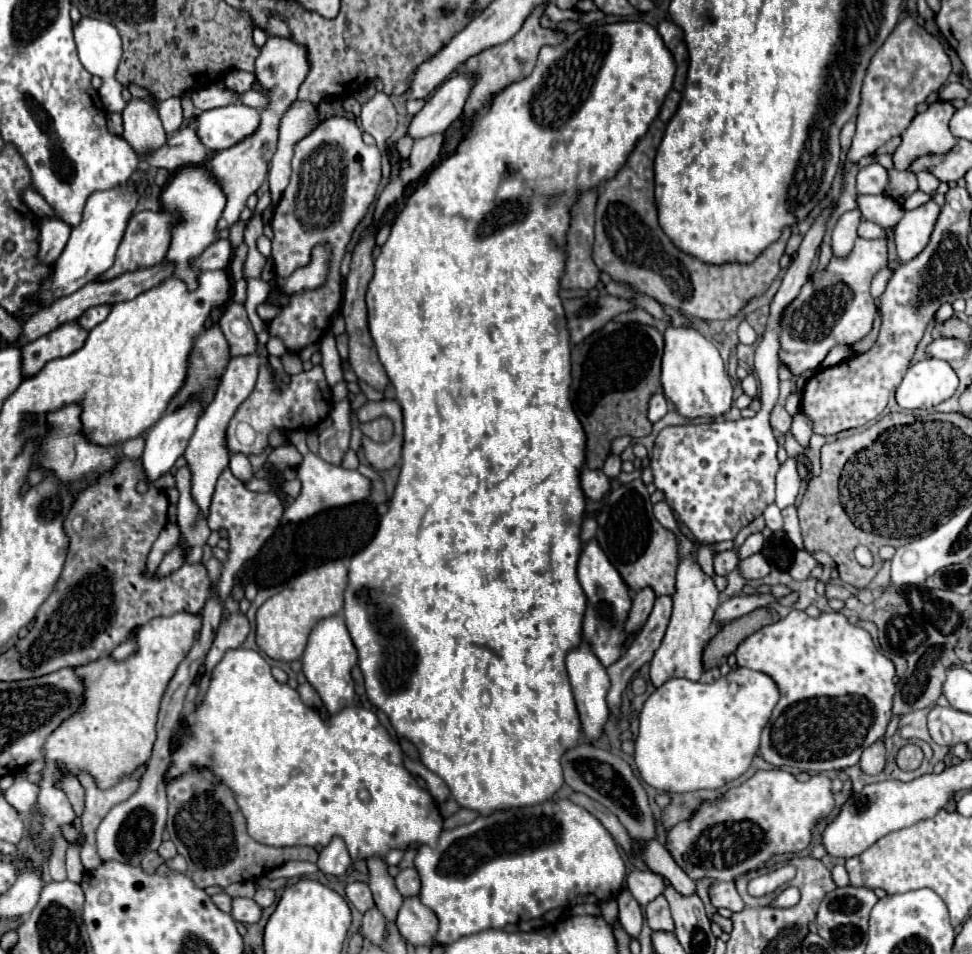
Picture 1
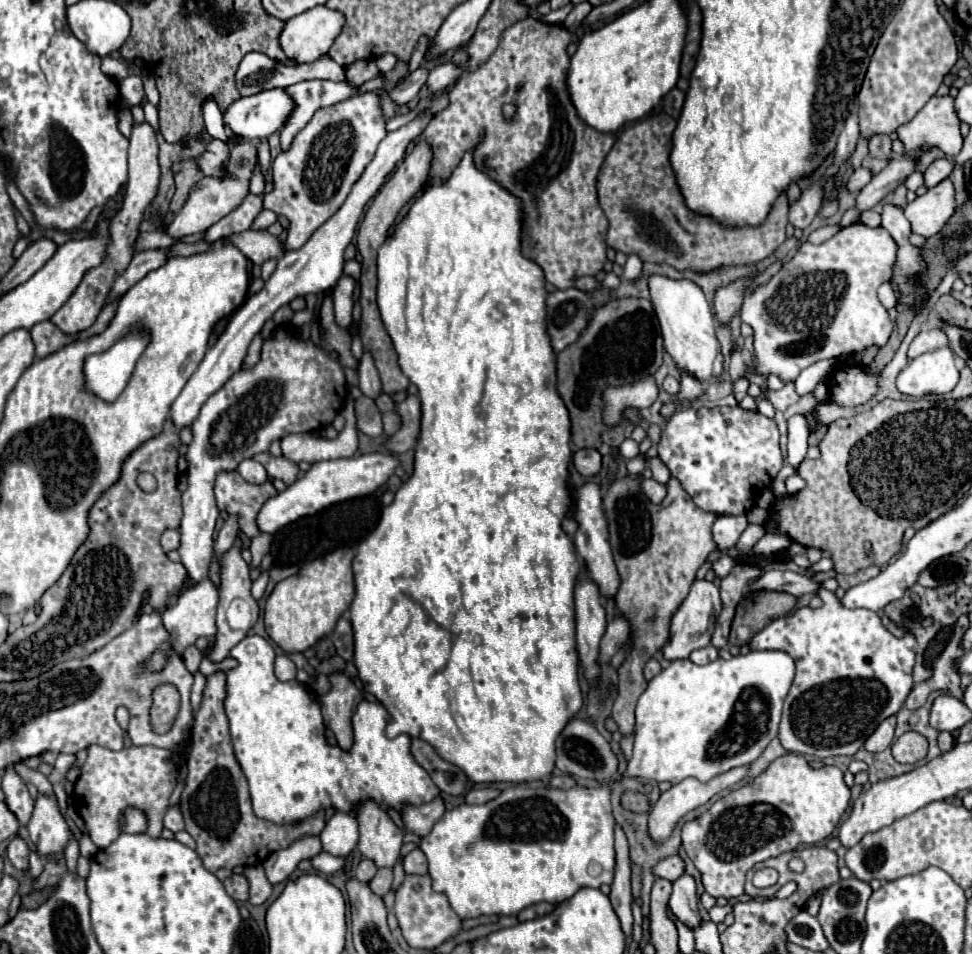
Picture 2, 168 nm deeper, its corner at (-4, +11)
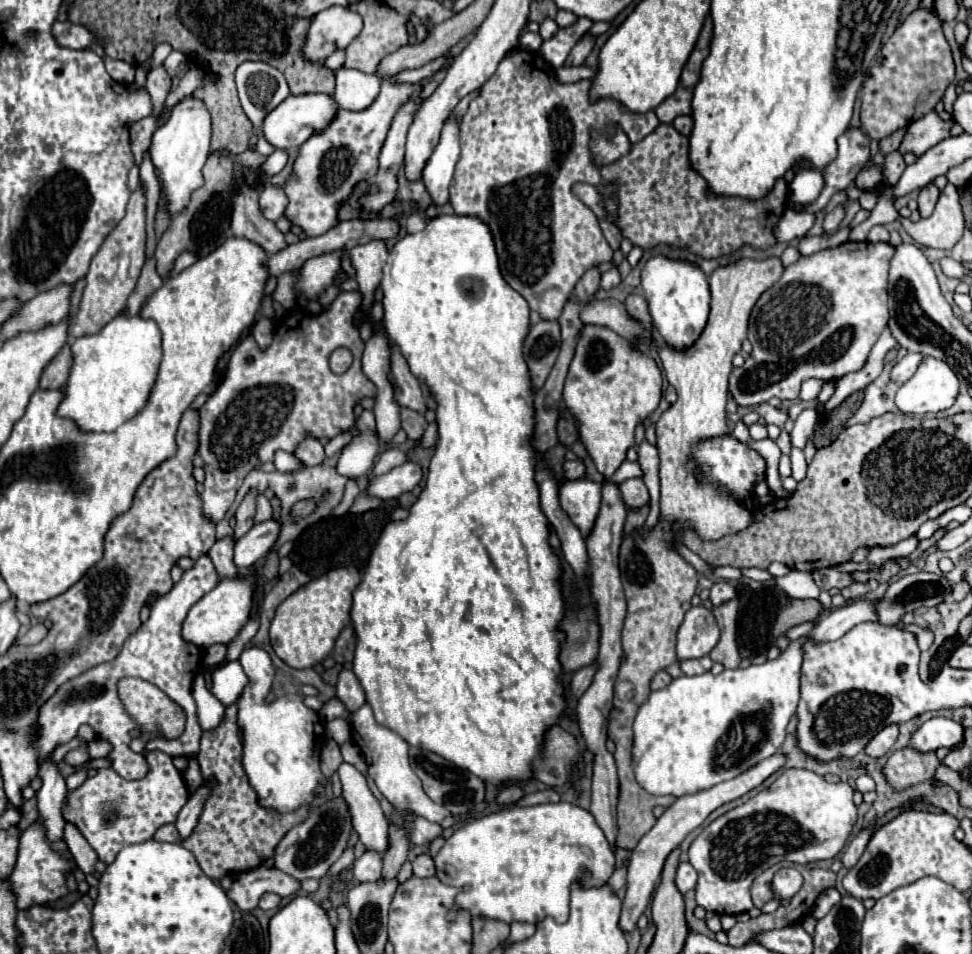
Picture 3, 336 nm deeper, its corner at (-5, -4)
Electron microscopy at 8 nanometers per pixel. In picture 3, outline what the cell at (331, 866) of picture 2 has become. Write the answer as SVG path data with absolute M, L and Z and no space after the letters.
M350 847L350 851L346 851L346 853L332 865L330 875L340 875L340 871L346 869L346 867L350 867L352 863L354 863L354 847Z

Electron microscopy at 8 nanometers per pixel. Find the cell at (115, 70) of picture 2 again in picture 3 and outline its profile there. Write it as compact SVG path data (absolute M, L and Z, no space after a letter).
M160 43L156 49L154 49L154 59L152 59L152 65L150 69L154 69L156 65L162 65L162 61L172 53L172 45L170 43Z

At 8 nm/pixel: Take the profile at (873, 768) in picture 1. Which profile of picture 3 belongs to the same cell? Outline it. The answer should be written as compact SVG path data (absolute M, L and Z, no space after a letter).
M888 725L888 727L884 727L882 731L878 731L872 739L870 739L870 743L868 743L868 747L864 749L870 757L882 757L892 745L894 745L894 741L896 741L896 737L898 737L898 725Z

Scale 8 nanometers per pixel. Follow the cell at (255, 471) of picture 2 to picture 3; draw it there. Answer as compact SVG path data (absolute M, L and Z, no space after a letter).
M258 495L258 503L256 503L256 515L254 515L254 523L262 523L268 521L272 517L272 507L270 501L264 495Z

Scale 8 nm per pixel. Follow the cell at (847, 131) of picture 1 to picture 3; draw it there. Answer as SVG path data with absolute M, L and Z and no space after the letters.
M850 127L840 139L838 139L838 157L824 167L824 189L820 197L806 205L800 211L810 211L810 213L820 213L830 197L838 193L840 189L846 189L858 171L868 163L870 159L870 139L862 129Z

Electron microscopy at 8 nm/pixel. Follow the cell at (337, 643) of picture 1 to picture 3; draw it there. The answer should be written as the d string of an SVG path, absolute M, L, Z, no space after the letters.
M348 763L340 765L338 775L342 781L342 797L352 813L354 831L360 835L360 841L366 845L366 849L384 853L390 845L388 821L378 799L372 795L366 777Z

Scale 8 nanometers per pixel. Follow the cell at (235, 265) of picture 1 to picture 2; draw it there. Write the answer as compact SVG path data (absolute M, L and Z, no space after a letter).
M263 210L263 212L255 218L255 224L251 224L251 228L255 228L255 230L265 230L265 228L269 228L275 220L277 220L277 216L275 216L271 210Z

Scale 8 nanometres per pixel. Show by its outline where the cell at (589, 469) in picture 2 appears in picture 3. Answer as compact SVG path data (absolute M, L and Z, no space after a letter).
M566 461L562 467L564 467L564 477L566 479L580 479L580 477L586 475L582 461Z

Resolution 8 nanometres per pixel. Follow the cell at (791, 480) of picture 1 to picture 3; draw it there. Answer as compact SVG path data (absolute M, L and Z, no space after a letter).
M814 407L804 409L804 411L798 415L796 425L794 425L792 433L790 433L790 441L792 441L794 447L804 449L808 437L812 437L812 433L814 433L814 425L816 425L816 421L818 421L818 411L816 411Z

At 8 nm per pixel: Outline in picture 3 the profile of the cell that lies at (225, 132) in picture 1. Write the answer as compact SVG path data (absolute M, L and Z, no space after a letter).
M320 93L290 95L264 119L264 137L276 149L296 151L314 133L324 131L324 127L328 127L328 123L336 117L336 111L338 111L338 105L336 105L336 99L332 95L320 95Z

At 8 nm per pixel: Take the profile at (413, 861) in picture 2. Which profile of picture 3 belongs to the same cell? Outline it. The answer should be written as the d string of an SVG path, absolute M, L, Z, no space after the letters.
M426 853L418 855L412 861L412 865L414 865L414 875L418 875L418 877L432 877L436 873L434 871L434 859L430 855L426 855Z

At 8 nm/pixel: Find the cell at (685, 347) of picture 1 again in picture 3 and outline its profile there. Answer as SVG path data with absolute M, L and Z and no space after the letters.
M662 255L650 257L642 267L642 289L650 305L654 327L674 349L688 349L702 333L710 313L710 287L704 271L684 259L668 259Z

